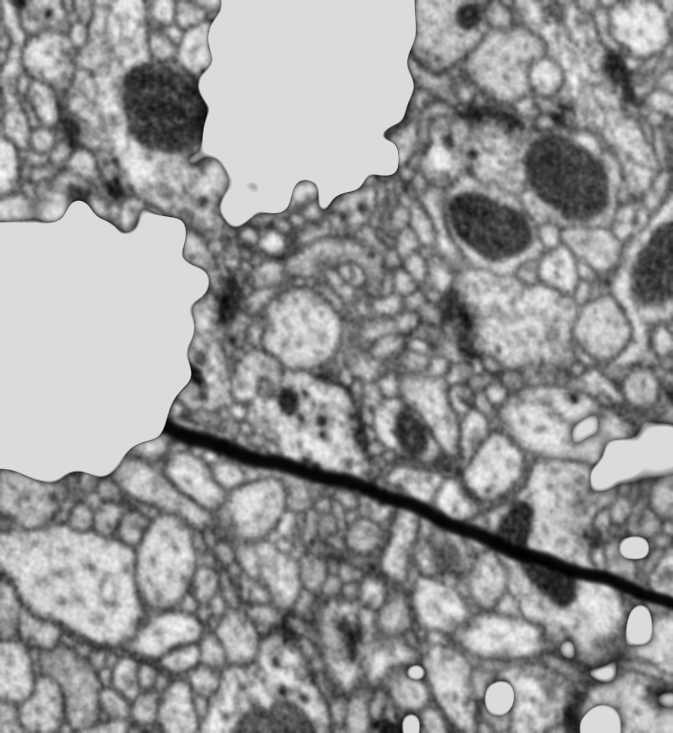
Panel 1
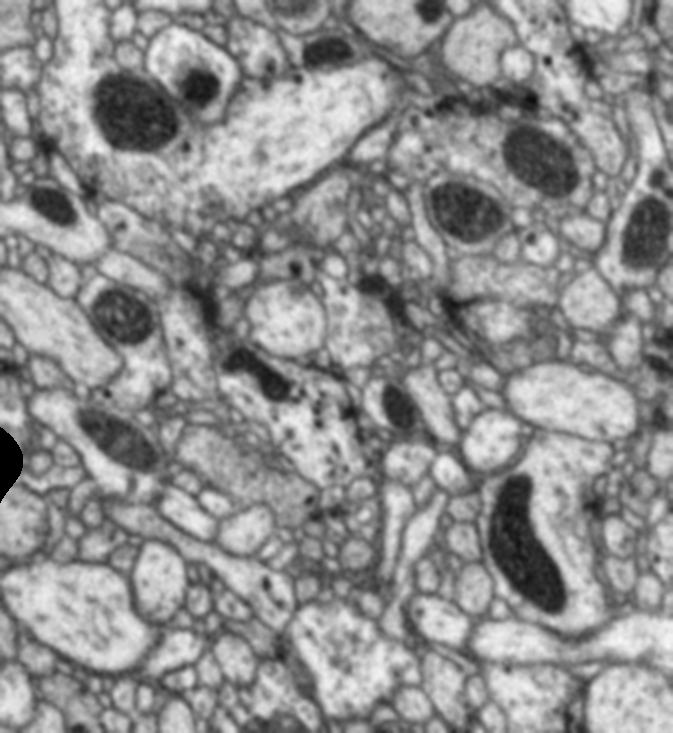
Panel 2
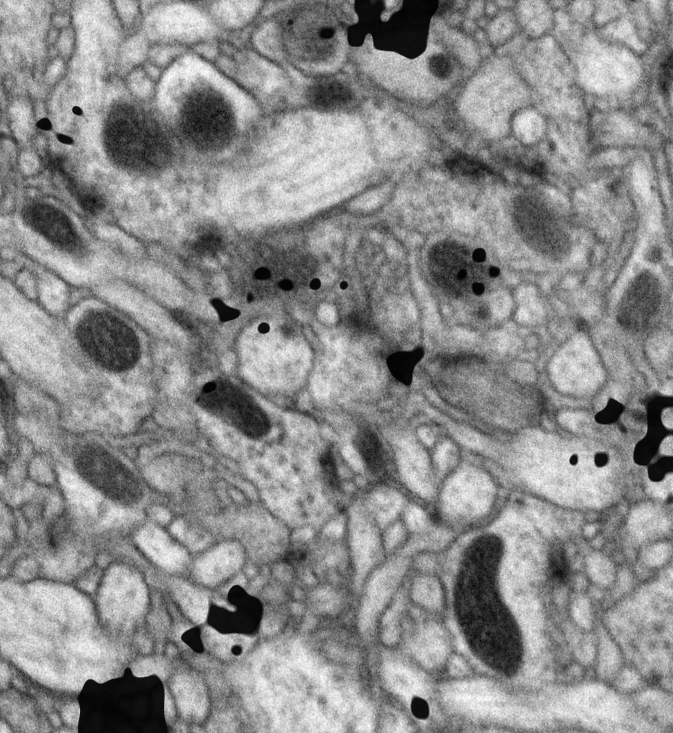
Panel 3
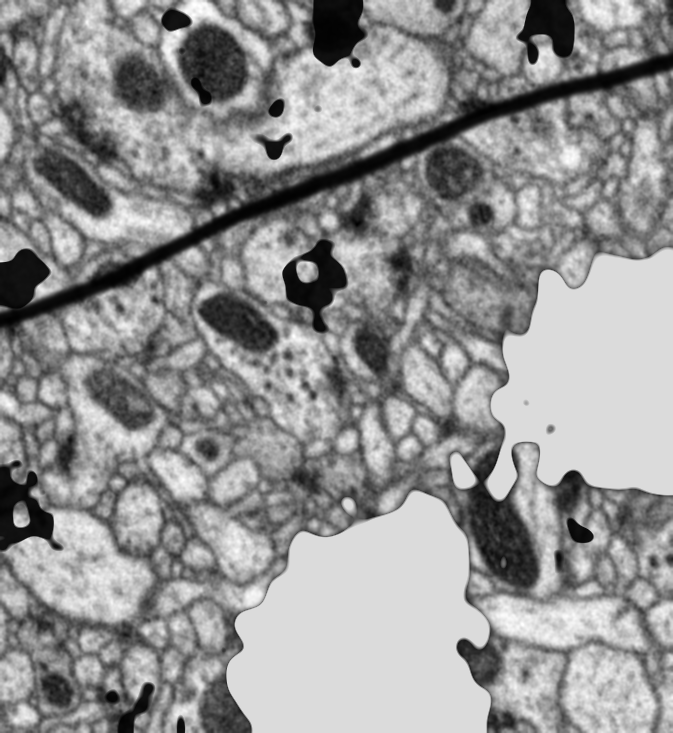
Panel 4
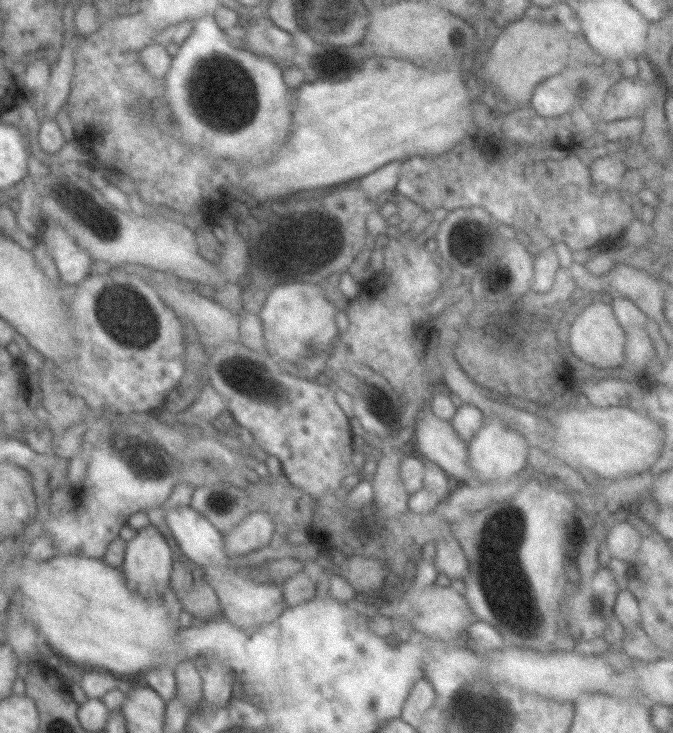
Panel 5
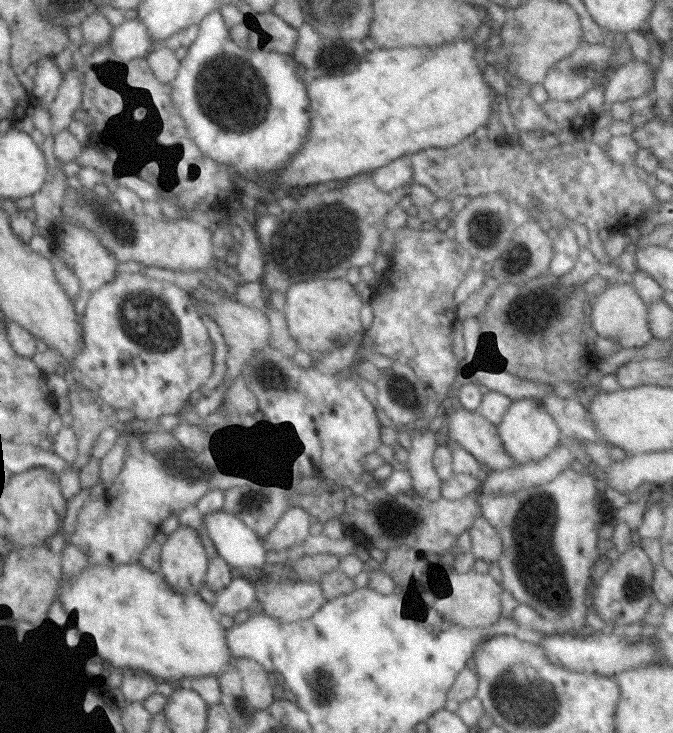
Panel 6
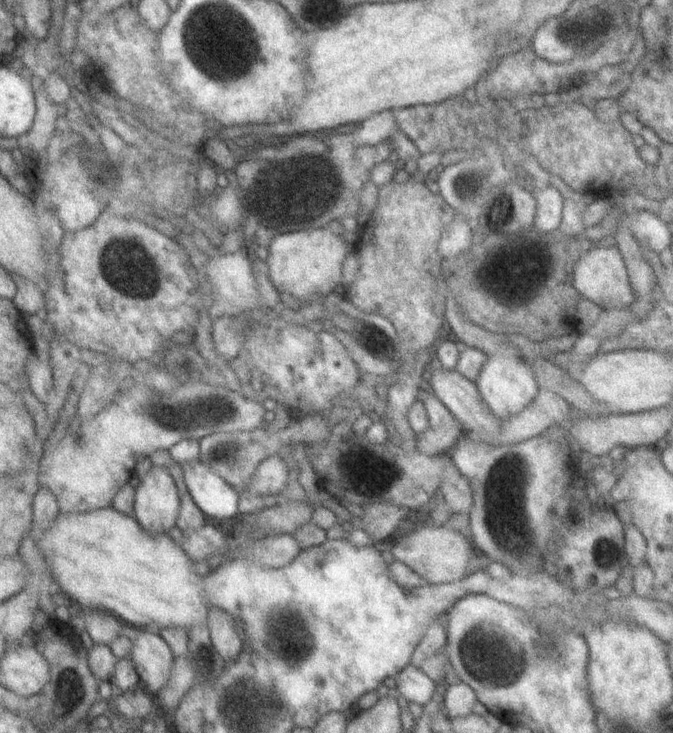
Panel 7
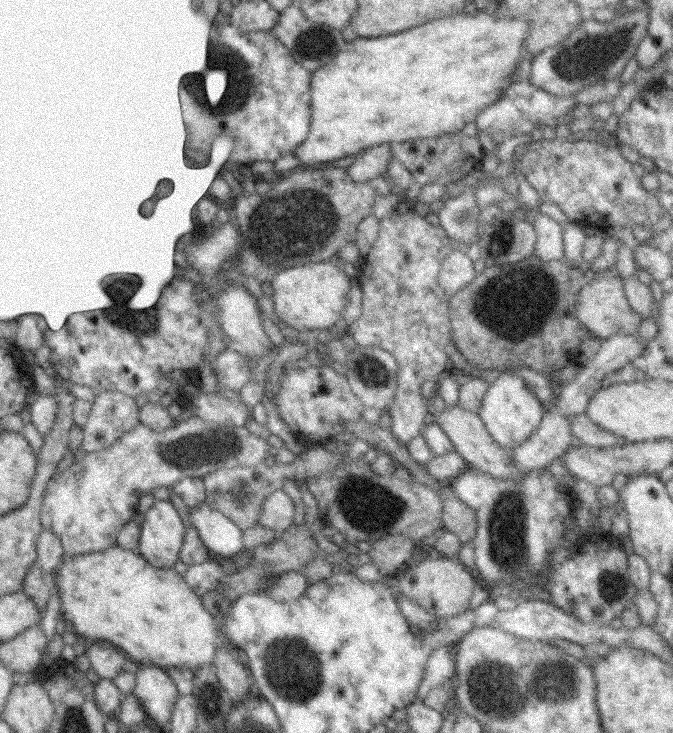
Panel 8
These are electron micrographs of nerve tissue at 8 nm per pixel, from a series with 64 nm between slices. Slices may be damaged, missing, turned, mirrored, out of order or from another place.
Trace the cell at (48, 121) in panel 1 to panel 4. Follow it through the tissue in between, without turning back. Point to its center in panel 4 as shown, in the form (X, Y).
(26, 55)

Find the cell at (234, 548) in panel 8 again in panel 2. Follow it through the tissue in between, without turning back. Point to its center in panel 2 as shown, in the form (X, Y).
(182, 509)

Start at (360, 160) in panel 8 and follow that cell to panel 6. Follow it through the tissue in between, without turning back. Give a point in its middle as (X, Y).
(397, 174)

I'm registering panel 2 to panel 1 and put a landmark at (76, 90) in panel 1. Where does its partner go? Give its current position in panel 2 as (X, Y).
(49, 100)

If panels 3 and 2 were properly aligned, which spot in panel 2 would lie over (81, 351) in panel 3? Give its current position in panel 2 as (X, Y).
(94, 330)

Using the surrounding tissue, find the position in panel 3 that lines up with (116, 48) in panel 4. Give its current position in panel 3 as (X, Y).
(109, 104)

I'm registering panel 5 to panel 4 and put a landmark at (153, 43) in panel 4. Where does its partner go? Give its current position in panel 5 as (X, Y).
(166, 74)

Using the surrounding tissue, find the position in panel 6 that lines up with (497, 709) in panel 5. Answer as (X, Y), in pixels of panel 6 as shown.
(541, 694)

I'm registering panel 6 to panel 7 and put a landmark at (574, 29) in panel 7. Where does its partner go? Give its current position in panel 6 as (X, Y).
(583, 68)

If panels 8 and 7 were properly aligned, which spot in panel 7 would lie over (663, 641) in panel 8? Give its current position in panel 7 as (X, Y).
(657, 610)

